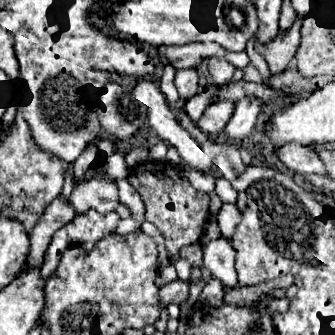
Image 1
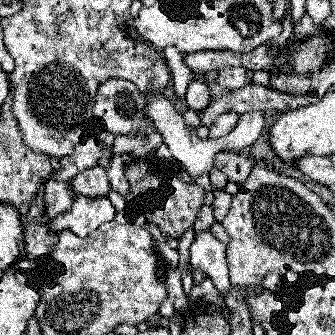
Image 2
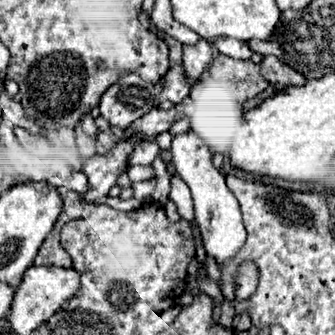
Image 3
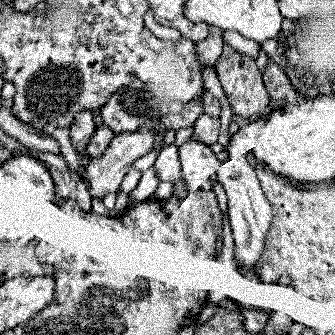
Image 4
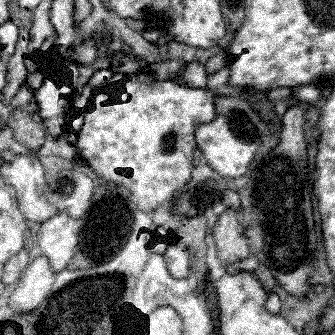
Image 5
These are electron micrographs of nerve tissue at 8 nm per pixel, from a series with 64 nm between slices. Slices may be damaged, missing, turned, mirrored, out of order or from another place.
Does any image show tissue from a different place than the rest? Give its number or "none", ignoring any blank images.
5

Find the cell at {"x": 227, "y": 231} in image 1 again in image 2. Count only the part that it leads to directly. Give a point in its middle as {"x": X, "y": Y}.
{"x": 221, "y": 207}

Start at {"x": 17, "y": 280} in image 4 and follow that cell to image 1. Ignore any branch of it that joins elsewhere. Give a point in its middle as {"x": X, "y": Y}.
{"x": 10, "y": 314}

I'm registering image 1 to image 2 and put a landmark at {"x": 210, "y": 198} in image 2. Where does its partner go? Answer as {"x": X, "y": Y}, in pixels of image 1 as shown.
{"x": 218, "y": 204}

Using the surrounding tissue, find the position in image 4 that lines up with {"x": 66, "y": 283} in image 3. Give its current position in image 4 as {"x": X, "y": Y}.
{"x": 35, "y": 294}

